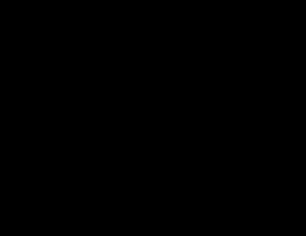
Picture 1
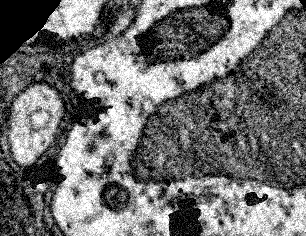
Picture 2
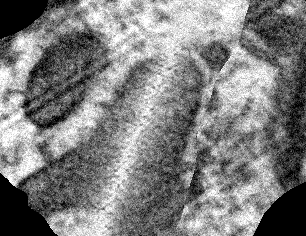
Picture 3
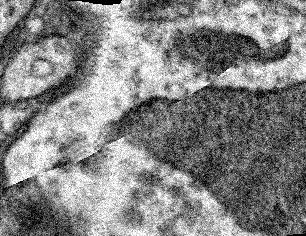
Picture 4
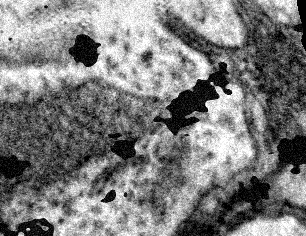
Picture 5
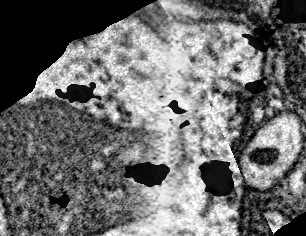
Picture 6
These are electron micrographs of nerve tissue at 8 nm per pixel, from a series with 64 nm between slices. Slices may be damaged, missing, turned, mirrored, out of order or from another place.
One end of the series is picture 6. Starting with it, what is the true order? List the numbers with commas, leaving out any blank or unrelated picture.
6, 4, 2, 3, 5

